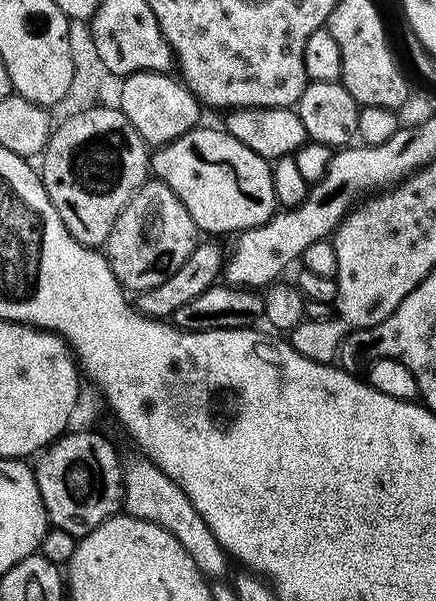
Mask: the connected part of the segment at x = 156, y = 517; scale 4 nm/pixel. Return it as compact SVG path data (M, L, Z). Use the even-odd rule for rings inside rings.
M146 460L130 464L124 469L123 508L133 518L157 524L165 528L190 554L204 577L217 580L224 577L229 556L219 541L213 536L212 529L202 519L185 492L173 480L169 480L155 465Z

